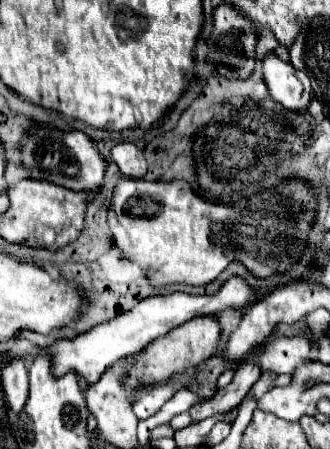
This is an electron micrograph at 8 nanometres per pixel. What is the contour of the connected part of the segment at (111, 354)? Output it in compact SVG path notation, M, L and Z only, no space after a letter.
M238 276L230 278L220 288L220 292L216 292L212 296L190 296L190 294L182 294L182 292L172 292L168 296L150 296L150 298L144 298L142 302L138 302L130 312L120 314L120 316L112 318L110 322L104 322L104 324L88 330L86 334L80 334L72 340L56 340L48 348L36 348L36 352L32 356L48 356L52 362L50 370L54 376L60 378L68 372L76 372L84 380L84 384L90 386L90 384L98 382L100 376L114 362L118 362L124 356L138 354L150 340L164 336L166 332L182 326L184 322L188 322L196 316L212 316L226 308L244 308L246 304L252 304L260 298L262 296L258 296L258 292L254 292Z

